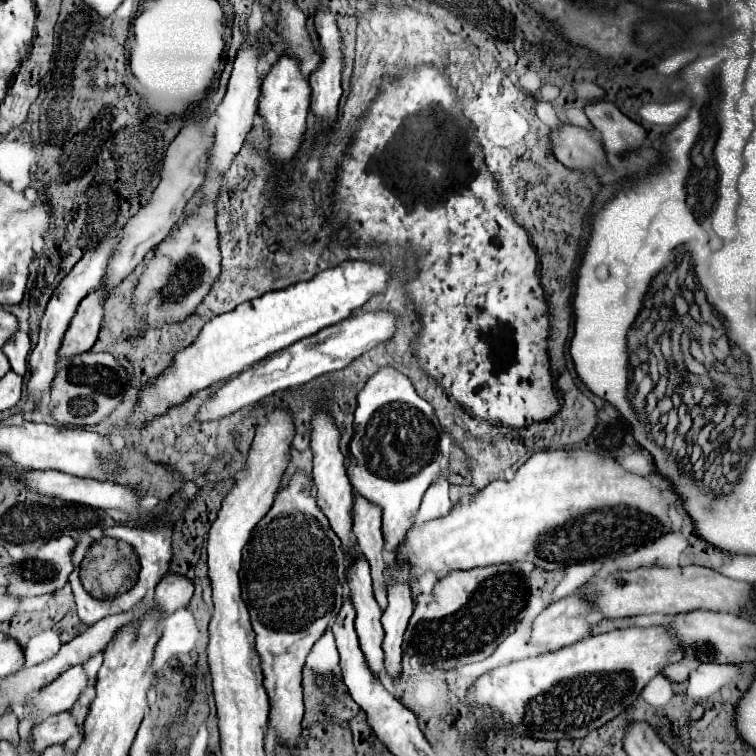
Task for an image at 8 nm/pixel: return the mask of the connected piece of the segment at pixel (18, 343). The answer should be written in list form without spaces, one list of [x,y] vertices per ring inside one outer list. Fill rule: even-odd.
[[[18,330],[10,340],[8,344],[4,344],[4,354],[8,356],[10,364],[12,364],[12,370],[20,376],[24,376],[26,372],[26,358],[28,358],[28,352],[30,352],[30,338],[28,338],[28,332],[22,332]]]

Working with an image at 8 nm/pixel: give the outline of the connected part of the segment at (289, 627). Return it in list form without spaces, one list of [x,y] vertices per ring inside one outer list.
[[[296,470],[284,490],[278,492],[274,506],[270,512],[256,524],[252,530],[252,538],[244,548],[240,584],[242,584],[242,600],[250,610],[250,622],[256,632],[256,652],[260,656],[260,670],[264,674],[264,688],[270,698],[270,726],[276,738],[294,748],[302,736],[302,668],[306,664],[306,656],[310,650],[290,650],[292,646],[304,642],[308,636],[314,636],[314,642],[324,634],[328,622],[340,612],[342,606],[342,588],[346,582],[346,554],[342,550],[342,542],[332,532],[328,518],[316,506],[316,498],[310,494],[312,482],[304,470]]]

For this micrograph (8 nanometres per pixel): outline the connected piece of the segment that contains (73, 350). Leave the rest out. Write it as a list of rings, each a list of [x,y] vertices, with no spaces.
[[[96,290],[94,294],[86,296],[80,302],[80,306],[78,306],[78,310],[76,310],[66,334],[64,334],[62,346],[58,350],[58,358],[82,354],[94,346],[94,342],[98,338],[102,316],[104,316],[102,304],[104,304],[102,290]]]

